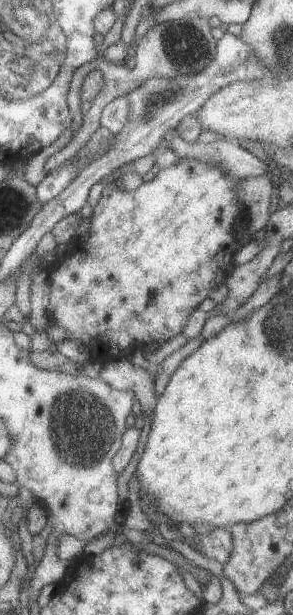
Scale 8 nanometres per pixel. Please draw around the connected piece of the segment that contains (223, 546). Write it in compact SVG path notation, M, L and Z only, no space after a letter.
M215 528L208 535L199 535L190 529L190 539L194 541L194 549L197 552L206 555L208 559L214 559L221 564L230 559L232 551L232 537L228 529Z

